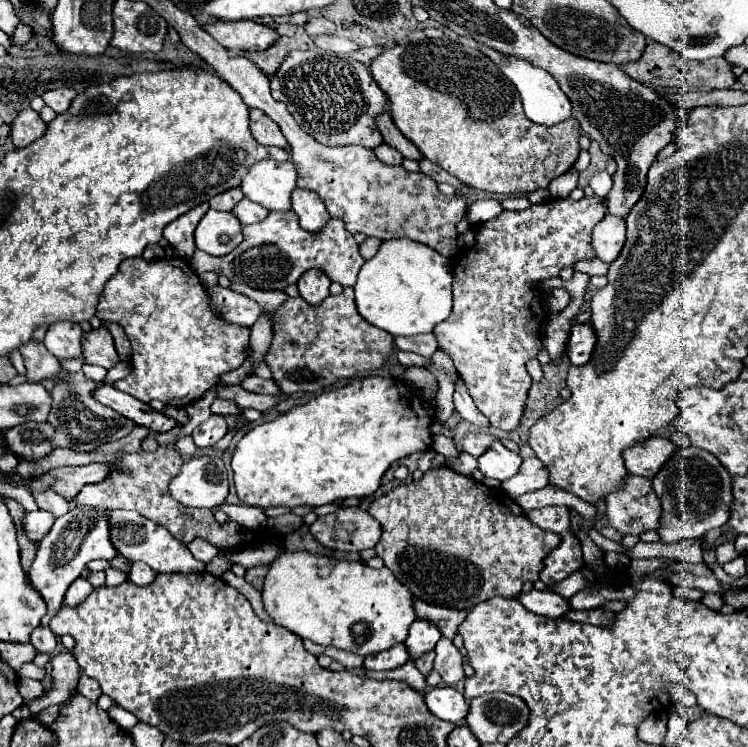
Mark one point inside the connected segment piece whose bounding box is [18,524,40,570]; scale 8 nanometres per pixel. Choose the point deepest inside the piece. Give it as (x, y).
(28, 548)

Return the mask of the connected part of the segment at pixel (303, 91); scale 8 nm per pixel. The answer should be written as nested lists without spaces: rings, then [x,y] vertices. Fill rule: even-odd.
[[[292,50],[284,58],[280,70],[270,80],[270,86],[272,86],[272,98],[284,102],[288,106],[288,112],[300,124],[300,128],[312,134],[318,142],[328,144],[328,146],[358,144],[372,150],[382,144],[382,134],[376,130],[376,116],[386,112],[388,98],[380,90],[380,86],[374,82],[370,70],[362,62],[348,56],[320,54],[318,50]]]

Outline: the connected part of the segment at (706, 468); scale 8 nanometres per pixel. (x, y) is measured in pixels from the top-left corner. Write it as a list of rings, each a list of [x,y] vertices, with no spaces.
[[[690,446],[676,450],[676,454],[654,476],[654,490],[662,502],[660,540],[674,544],[686,538],[700,538],[712,528],[720,528],[730,516],[728,506],[732,502],[732,478],[714,454]]]

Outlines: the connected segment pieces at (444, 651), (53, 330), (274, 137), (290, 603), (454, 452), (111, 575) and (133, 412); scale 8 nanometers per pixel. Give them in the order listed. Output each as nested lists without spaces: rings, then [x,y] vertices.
[[[442,636],[434,648],[436,660],[434,660],[434,670],[442,676],[442,682],[446,686],[454,686],[464,678],[462,670],[462,654],[460,650],[452,644],[450,638]]]
[[[56,322],[56,324],[50,324],[46,338],[44,338],[44,346],[58,360],[80,358],[82,356],[80,338],[82,338],[80,324],[76,324],[76,322]]]
[[[250,110],[250,132],[254,140],[264,146],[288,148],[288,142],[282,136],[278,124],[274,124],[262,110]]]
[[[306,552],[282,554],[270,564],[262,600],[278,626],[320,646],[336,646],[360,656],[404,642],[410,624],[416,620],[412,592],[388,568],[374,570],[364,562],[334,560]]]
[[[434,436],[434,440],[432,440],[432,450],[434,452],[438,452],[438,454],[442,454],[442,456],[446,456],[446,458],[454,458],[454,456],[458,456],[458,446],[452,442],[452,438],[448,438],[448,436]]]
[[[109,568],[105,571],[106,573],[106,586],[117,586],[127,580],[127,575],[120,570]]]
[[[100,386],[96,390],[96,400],[100,400],[102,404],[110,406],[118,414],[132,420],[134,424],[144,426],[152,432],[170,432],[172,428],[178,426],[176,420],[172,420],[160,412],[154,412],[146,402],[136,400],[136,398],[116,390],[114,386]]]

